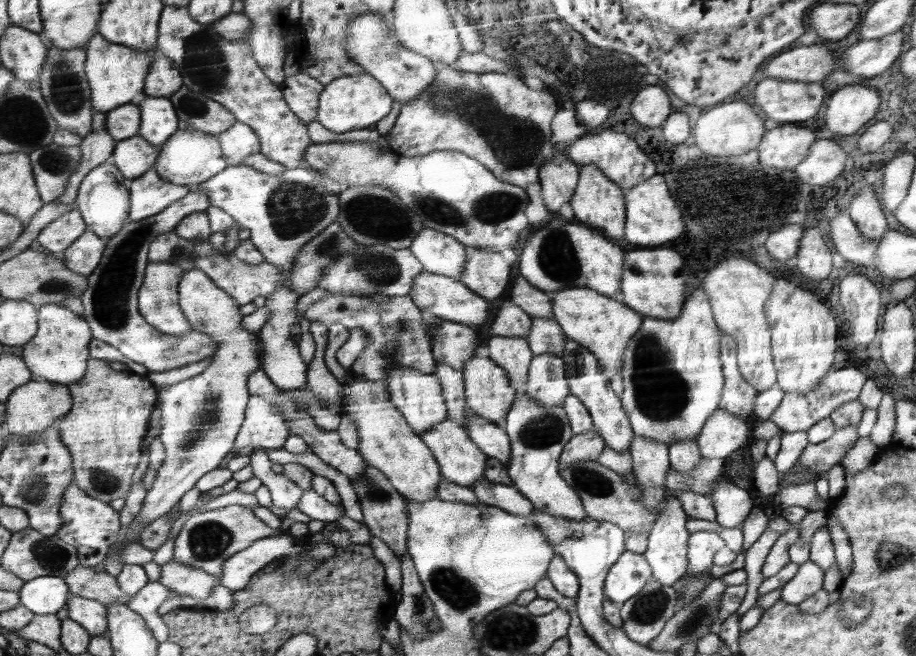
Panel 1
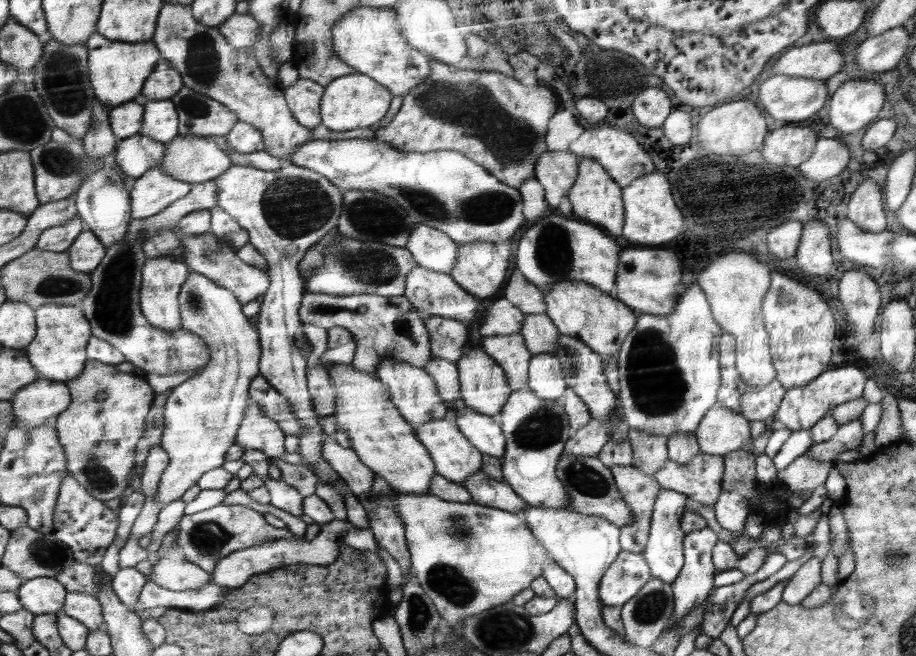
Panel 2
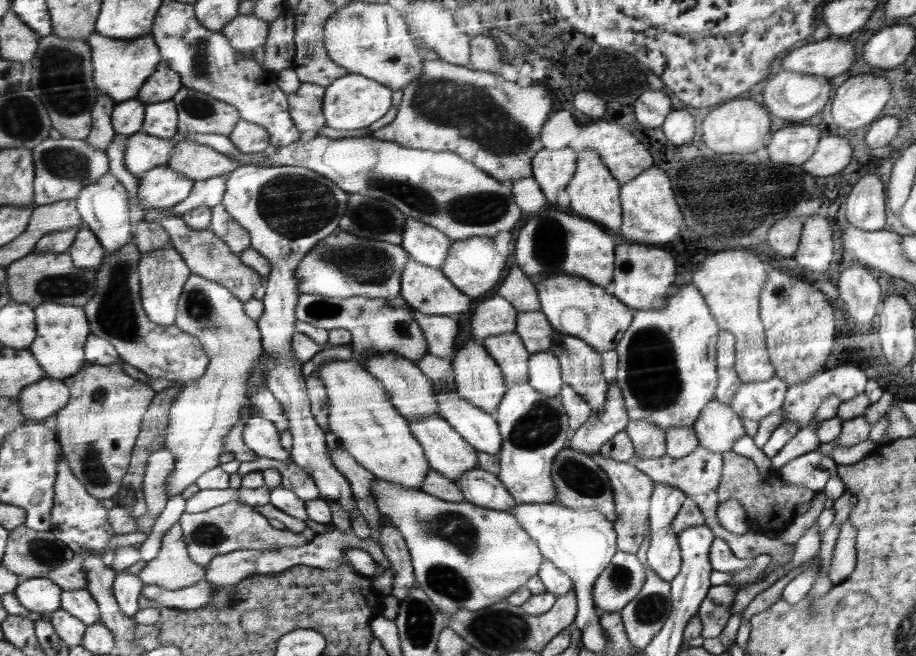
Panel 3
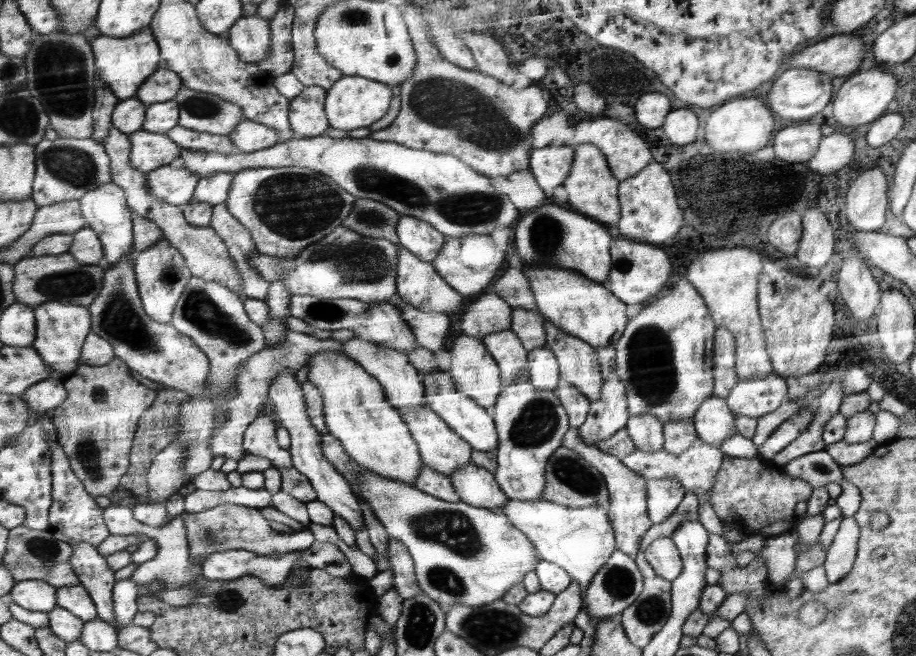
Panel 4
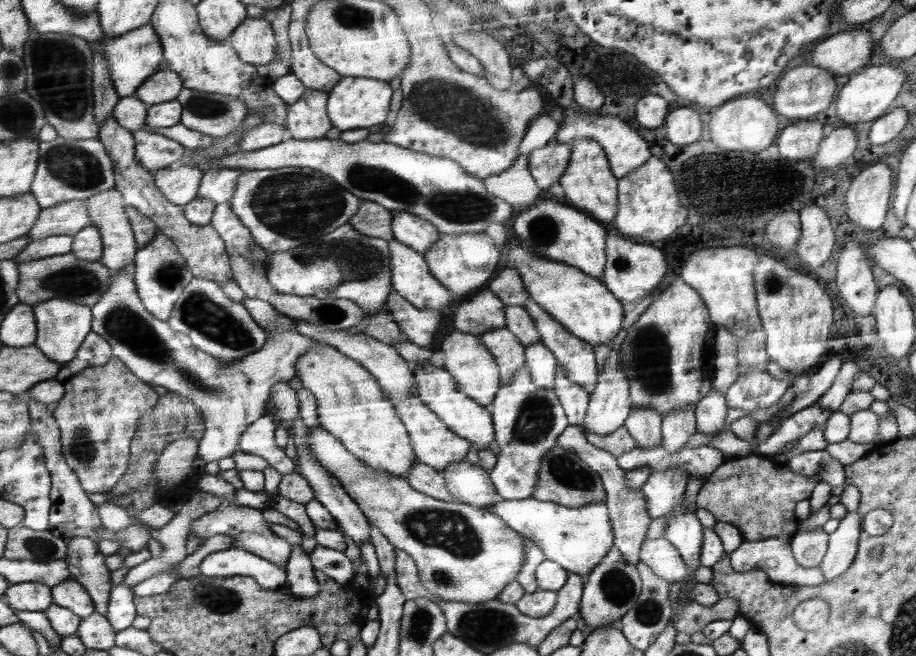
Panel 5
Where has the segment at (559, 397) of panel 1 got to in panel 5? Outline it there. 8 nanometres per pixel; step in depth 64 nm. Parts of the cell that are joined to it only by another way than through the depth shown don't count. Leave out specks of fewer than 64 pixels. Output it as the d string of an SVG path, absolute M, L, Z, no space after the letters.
M537 343L527 349L526 368L533 378L534 384L542 388L554 385L557 372L557 359L544 344Z

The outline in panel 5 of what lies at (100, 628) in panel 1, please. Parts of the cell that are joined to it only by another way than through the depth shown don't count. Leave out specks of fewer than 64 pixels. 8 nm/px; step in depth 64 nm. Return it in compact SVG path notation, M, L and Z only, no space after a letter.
M74 578L54 587L54 600L57 605L72 610L83 620L97 612L97 604L86 586Z

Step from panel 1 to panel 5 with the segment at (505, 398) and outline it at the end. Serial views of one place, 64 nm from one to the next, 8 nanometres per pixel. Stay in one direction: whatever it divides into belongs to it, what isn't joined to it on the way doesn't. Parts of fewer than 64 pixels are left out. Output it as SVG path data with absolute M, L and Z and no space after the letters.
M455 329L442 340L440 352L446 355L444 369L452 376L454 383L459 386L463 398L471 399L481 406L490 407L501 387L499 369L494 356L480 342L480 338Z

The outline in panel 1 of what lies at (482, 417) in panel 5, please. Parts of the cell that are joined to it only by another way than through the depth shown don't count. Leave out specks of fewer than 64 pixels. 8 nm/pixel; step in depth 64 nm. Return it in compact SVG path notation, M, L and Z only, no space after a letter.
M475 416L464 422L464 427L474 443L489 456L505 465L510 462L510 437L502 425Z

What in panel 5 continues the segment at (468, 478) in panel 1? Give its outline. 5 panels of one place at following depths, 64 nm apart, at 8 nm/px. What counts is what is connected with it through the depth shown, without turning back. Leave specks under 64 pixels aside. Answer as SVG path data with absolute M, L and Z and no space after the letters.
M417 397L396 405L397 415L405 423L409 431L410 442L413 443L414 453L421 464L433 467L435 470L444 471L451 464L464 461L468 450L473 448L472 443L456 434L444 421L432 410L425 406Z

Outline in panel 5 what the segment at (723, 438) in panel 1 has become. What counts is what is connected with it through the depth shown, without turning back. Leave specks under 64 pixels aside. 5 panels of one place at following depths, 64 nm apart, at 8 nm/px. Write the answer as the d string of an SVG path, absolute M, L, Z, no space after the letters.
M708 392L694 408L697 430L710 438L726 431L728 409L724 395L718 392Z

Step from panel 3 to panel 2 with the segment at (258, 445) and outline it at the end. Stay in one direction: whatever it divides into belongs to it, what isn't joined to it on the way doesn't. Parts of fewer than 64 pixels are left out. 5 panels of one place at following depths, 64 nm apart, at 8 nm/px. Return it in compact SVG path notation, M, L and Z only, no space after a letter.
M250 400L245 421L239 430L238 444L262 452L272 460L284 452L285 436L278 422L268 417L260 404Z

